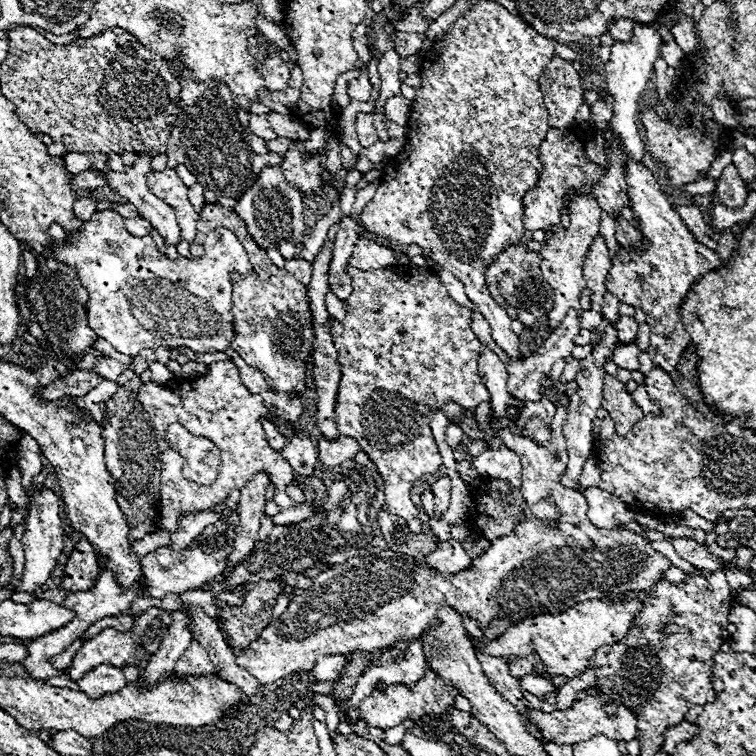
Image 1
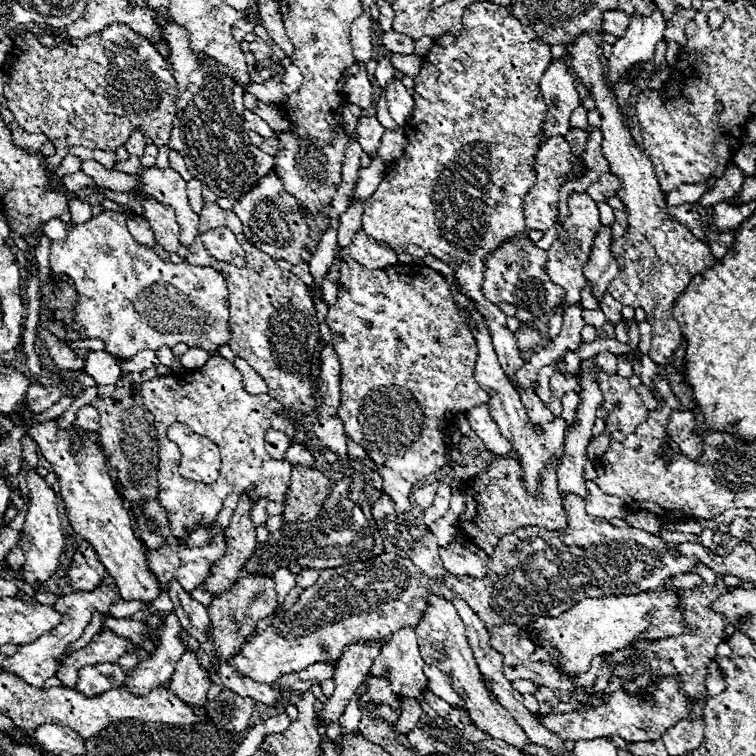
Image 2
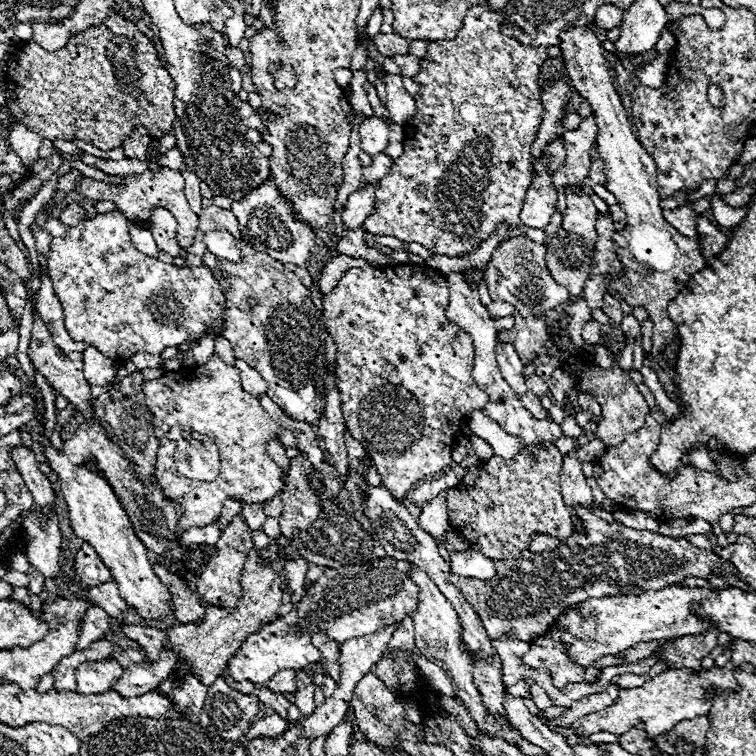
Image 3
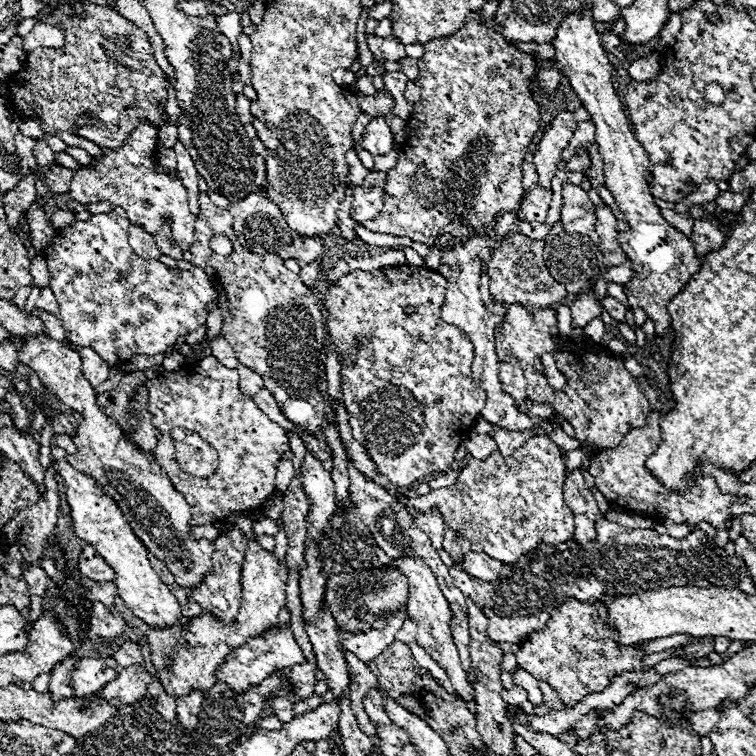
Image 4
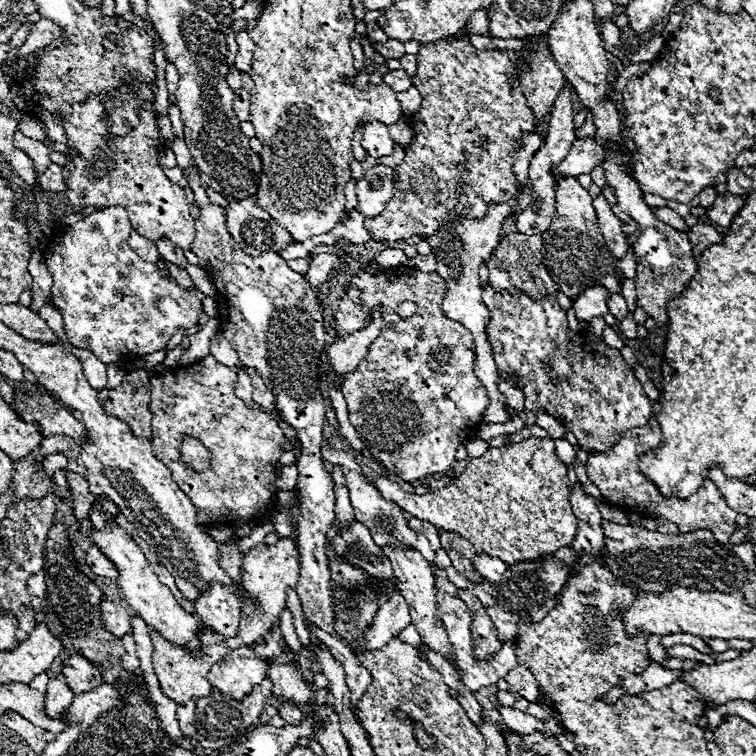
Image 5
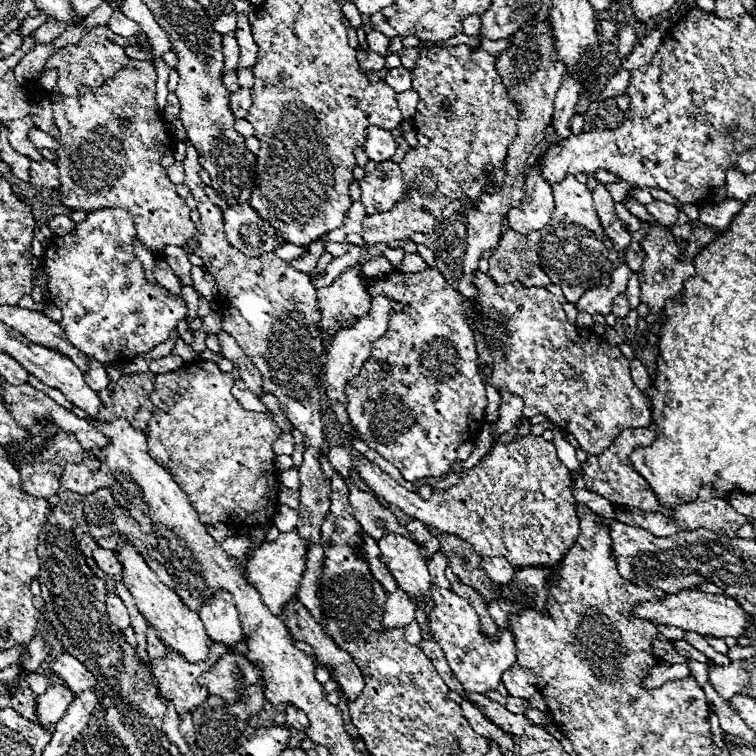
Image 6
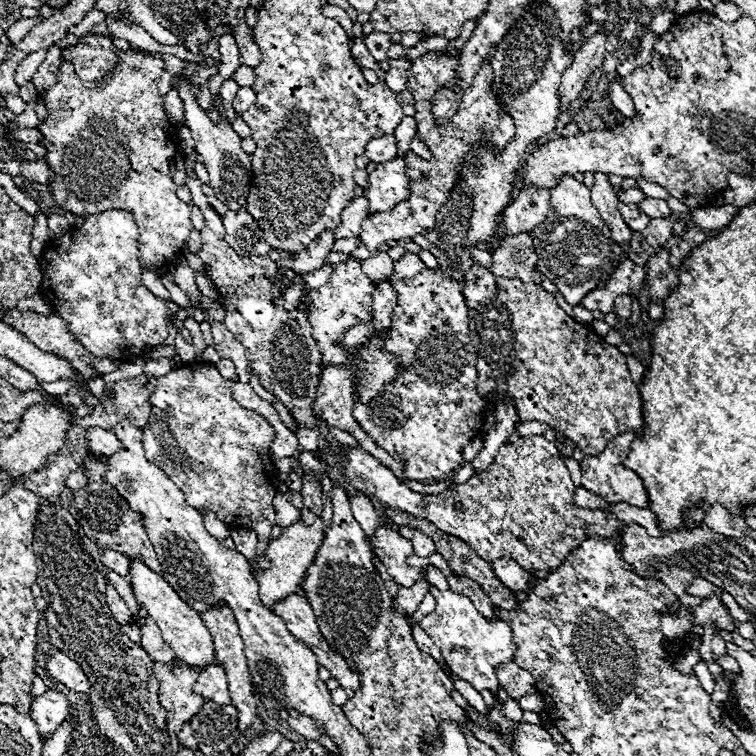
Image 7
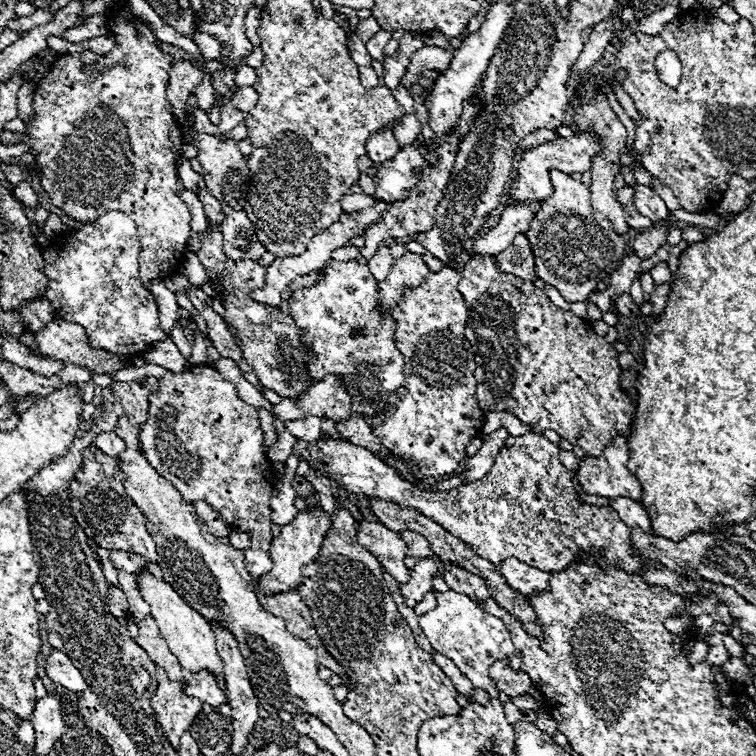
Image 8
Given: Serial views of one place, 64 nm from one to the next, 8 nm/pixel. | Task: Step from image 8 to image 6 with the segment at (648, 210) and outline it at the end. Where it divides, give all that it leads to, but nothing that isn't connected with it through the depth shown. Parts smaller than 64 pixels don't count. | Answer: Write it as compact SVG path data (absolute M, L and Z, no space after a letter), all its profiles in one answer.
M654 202L654 204L646 204L646 210L658 220L658 222L662 222L664 226L674 226L676 224L676 220L678 220L678 210L674 208L674 206L670 206L670 204L666 204L666 202Z

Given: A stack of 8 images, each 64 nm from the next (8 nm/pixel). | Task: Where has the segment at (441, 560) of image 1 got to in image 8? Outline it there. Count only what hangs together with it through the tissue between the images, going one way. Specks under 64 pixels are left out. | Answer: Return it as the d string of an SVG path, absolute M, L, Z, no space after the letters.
M506 558L504 562L498 564L498 570L504 576L506 584L510 584L514 590L518 590L524 596L530 596L534 592L548 588L550 572L542 572L532 566L526 566L516 558Z

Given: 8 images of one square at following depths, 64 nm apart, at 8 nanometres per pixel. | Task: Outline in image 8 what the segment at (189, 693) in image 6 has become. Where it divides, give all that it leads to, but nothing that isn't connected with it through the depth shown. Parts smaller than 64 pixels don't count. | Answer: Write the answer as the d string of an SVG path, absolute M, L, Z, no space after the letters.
M162 668L156 670L156 680L158 688L152 696L152 706L156 710L164 734L168 736L170 744L178 750L180 736L194 722L196 714L202 708L202 702L198 702L198 698L186 698L184 694L186 680L172 682L170 678L166 678Z

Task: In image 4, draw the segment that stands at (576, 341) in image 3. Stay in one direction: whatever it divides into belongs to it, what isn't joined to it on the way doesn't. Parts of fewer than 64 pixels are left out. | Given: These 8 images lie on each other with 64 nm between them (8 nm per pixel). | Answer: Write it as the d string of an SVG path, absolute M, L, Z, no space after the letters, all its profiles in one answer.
M588 292L588 294L580 294L570 304L570 312L572 312L572 326L584 328L590 320L598 318L598 314L602 312L602 304L596 300L592 292Z

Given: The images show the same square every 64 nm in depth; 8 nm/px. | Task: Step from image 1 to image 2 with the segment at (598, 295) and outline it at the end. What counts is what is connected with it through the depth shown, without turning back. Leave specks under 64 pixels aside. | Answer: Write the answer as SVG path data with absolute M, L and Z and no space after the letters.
M600 226L594 238L594 250L590 252L590 262L586 264L586 280L598 302L606 294L608 282L614 280L618 272L618 264L610 252L610 244L612 244L612 230Z

